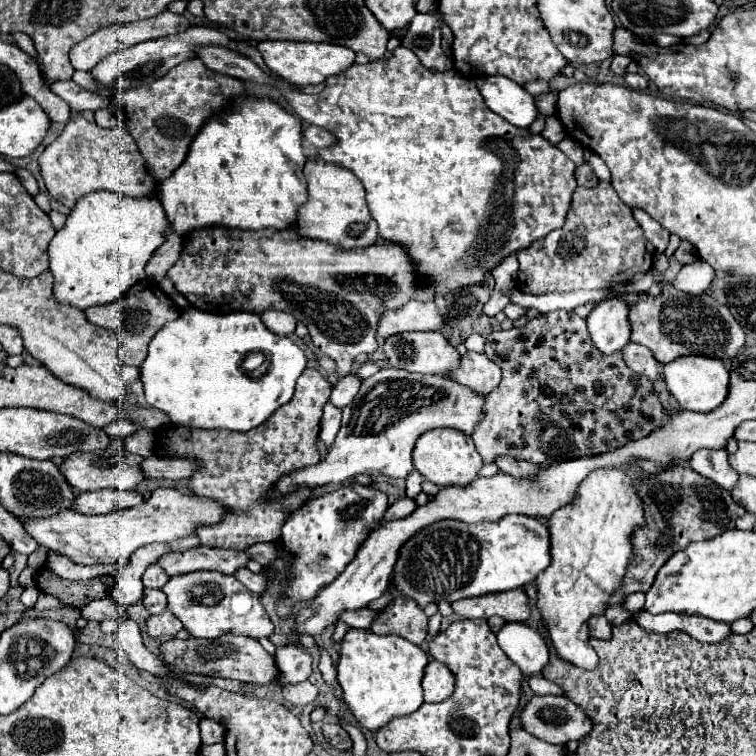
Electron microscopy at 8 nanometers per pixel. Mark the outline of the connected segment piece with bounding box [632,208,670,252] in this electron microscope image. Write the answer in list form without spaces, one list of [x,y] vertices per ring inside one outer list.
[[[634,208],[632,214],[634,214],[636,222],[642,226],[644,236],[656,246],[658,252],[664,252],[666,246],[668,246],[670,232],[668,232],[668,230],[662,230],[662,226],[658,226],[658,222],[654,222],[654,220],[648,216],[648,212],[644,212],[644,210],[640,210],[640,208]]]

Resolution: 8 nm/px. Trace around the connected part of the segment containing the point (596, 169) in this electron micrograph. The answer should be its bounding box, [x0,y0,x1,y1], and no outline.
[584,148,610,182]

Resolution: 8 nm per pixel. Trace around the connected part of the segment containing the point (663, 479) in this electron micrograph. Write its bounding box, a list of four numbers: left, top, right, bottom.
[610,466,746,604]

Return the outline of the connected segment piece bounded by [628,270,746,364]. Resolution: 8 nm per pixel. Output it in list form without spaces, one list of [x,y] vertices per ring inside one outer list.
[[[652,270],[658,284],[662,284],[660,296],[644,296],[630,306],[630,340],[652,350],[654,358],[660,364],[668,364],[680,356],[700,354],[710,358],[734,358],[736,352],[744,346],[744,330],[738,326],[734,316],[726,306],[716,302],[708,294],[688,296],[676,288],[658,272]]]

